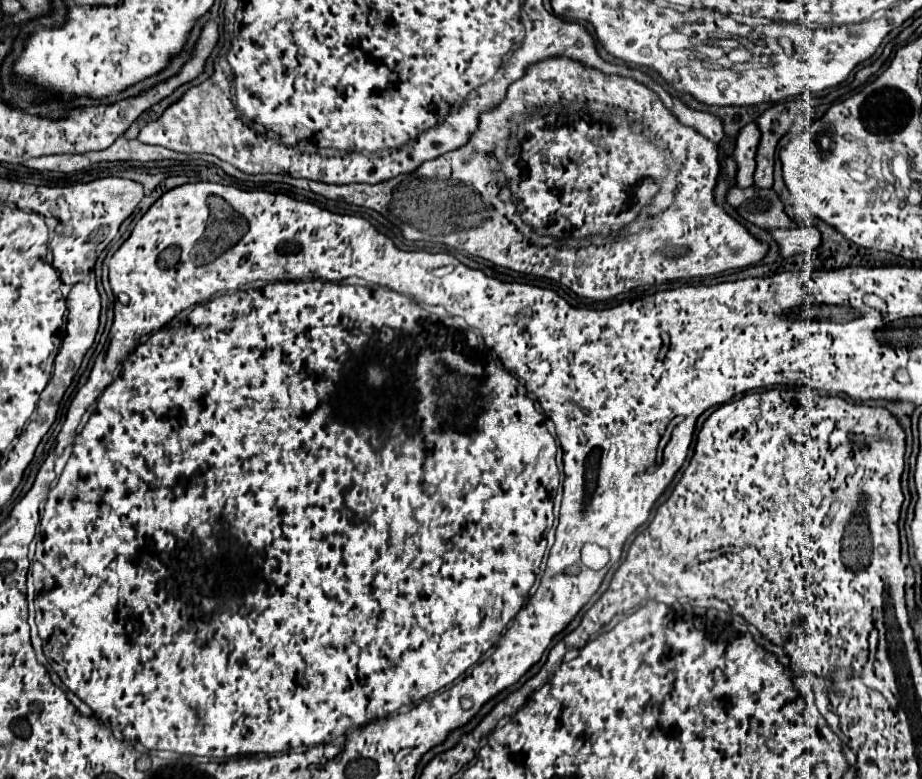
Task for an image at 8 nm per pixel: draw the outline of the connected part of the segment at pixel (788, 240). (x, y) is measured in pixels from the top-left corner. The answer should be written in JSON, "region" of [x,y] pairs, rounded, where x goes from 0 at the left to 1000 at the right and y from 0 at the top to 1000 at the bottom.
{"region":[[[862,291],[862,294],[838,294],[834,297],[845,315],[847,330],[858,330],[864,325],[877,325],[890,312],[890,299],[884,291]]]}

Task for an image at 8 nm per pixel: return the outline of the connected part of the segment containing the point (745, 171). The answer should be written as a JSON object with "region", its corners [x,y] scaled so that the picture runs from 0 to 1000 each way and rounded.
{"region":[[[810,158],[797,181],[797,191],[795,191],[795,202],[799,209],[799,240],[808,243],[812,237],[817,237],[817,220],[819,220],[819,194],[823,186],[823,166],[819,158]]]}

